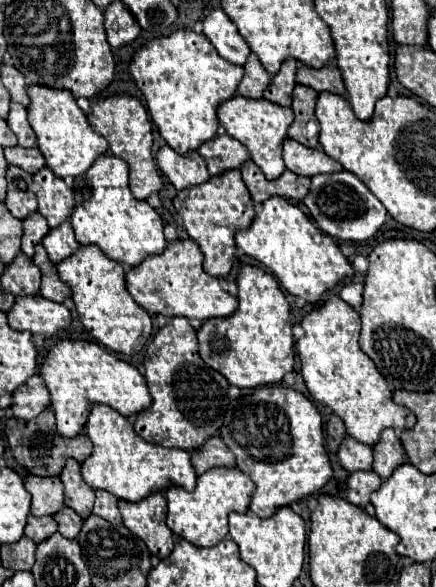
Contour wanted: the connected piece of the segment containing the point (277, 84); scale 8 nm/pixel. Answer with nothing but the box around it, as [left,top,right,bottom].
[264,58,298,106]

